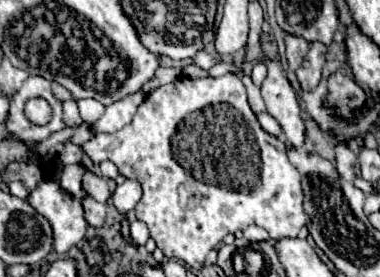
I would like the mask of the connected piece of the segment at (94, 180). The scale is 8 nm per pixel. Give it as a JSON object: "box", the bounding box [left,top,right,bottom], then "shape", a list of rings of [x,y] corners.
{"box":[83,173,111,201],"shape":[[[87,173],[83,177],[83,187],[97,201],[109,201],[111,199],[111,189],[109,189],[109,185],[107,185],[107,181],[103,177],[97,177],[93,173]]]}

